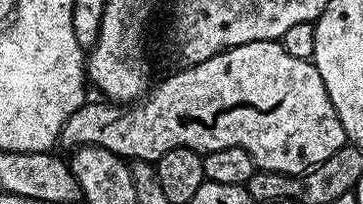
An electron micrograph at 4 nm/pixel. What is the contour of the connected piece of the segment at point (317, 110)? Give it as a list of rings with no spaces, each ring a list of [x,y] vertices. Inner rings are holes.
[[[260,40],[226,48],[224,52],[182,69],[139,100],[86,102],[67,118],[61,131],[60,147],[72,150],[90,144],[111,150],[129,162],[155,162],[167,154],[167,150],[176,148],[190,148],[204,154],[211,150],[227,150],[227,146],[239,146],[251,154],[260,171],[282,172],[288,176],[296,176],[319,162],[327,162],[335,150],[346,147],[343,122],[339,122],[339,114],[335,114],[335,106],[327,94],[327,86],[323,86],[323,78],[319,78],[319,70],[312,60],[287,54],[280,40]]]

